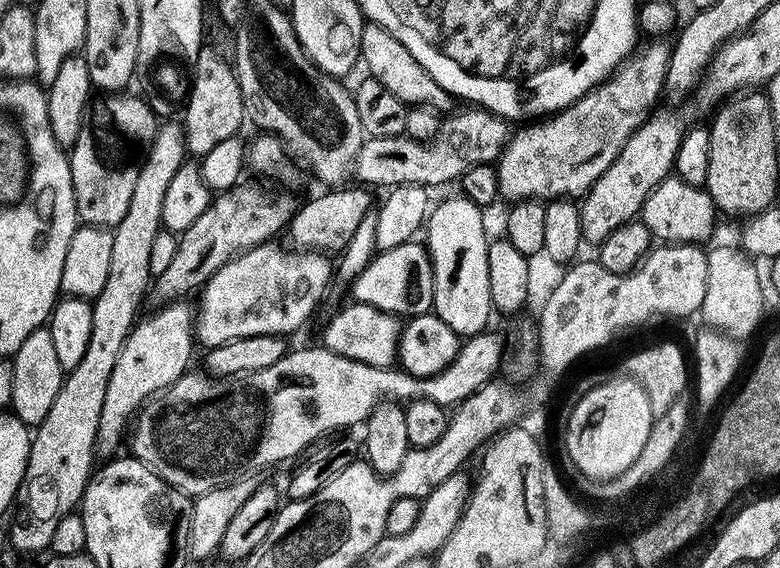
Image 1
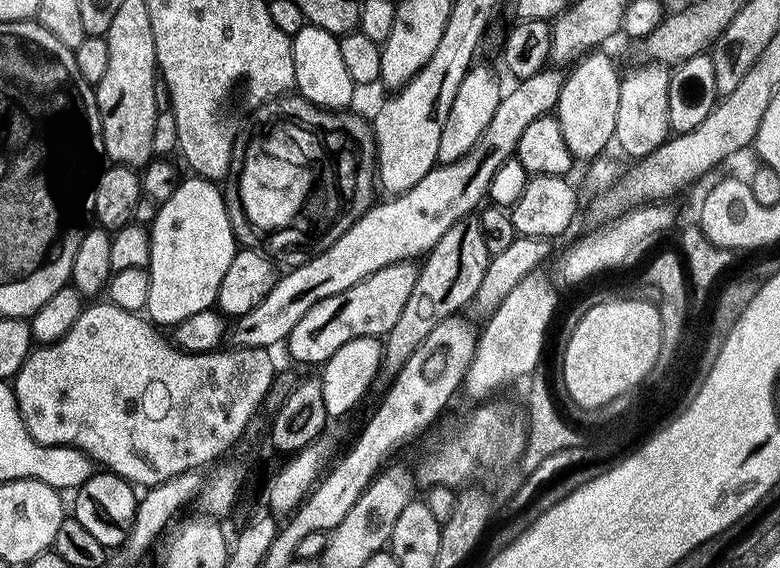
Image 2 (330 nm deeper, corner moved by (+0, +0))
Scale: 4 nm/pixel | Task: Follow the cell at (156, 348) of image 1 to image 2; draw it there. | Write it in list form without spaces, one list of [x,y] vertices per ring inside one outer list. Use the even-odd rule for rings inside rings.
[[[181,179],[170,198],[156,209],[150,225],[152,253],[148,259],[149,298],[146,316],[157,326],[181,324],[190,314],[213,307],[216,295],[238,250],[225,193],[213,181]]]

